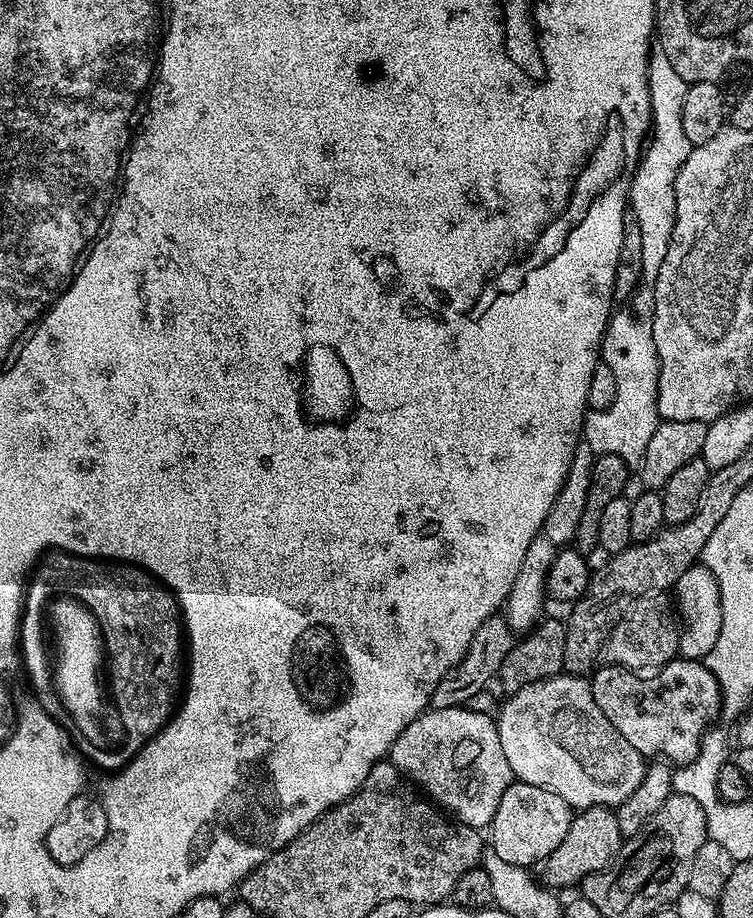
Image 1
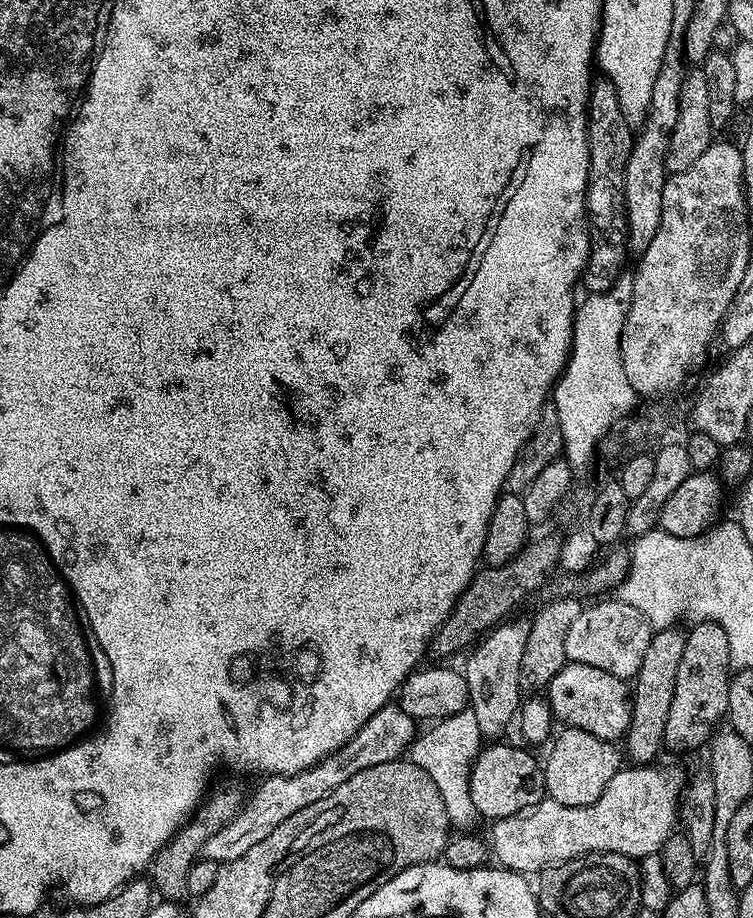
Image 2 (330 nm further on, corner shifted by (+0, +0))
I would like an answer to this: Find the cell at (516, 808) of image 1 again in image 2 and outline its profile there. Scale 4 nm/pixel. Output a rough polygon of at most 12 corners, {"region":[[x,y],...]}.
{"region":[[492,742],[468,775],[485,821],[545,799],[529,749]]}

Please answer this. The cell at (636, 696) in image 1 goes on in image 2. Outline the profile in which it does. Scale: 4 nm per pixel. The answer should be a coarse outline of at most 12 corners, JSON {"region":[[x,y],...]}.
{"region":[[565,663],[546,685],[561,725],[619,741],[632,717],[627,680]]}

